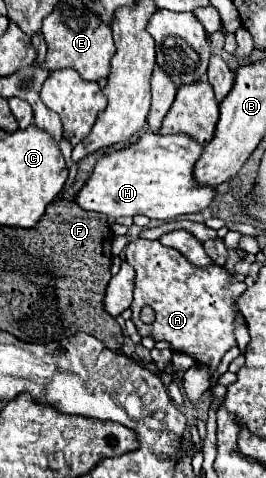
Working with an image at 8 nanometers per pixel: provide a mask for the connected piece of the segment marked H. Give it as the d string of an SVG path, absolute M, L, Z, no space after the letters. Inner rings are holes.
M146 131L132 147L106 155L96 163L92 177L76 195L76 203L108 217L146 215L158 221L204 211L214 203L218 187L202 185L194 177L194 165L202 151L204 145L186 133L162 135Z

